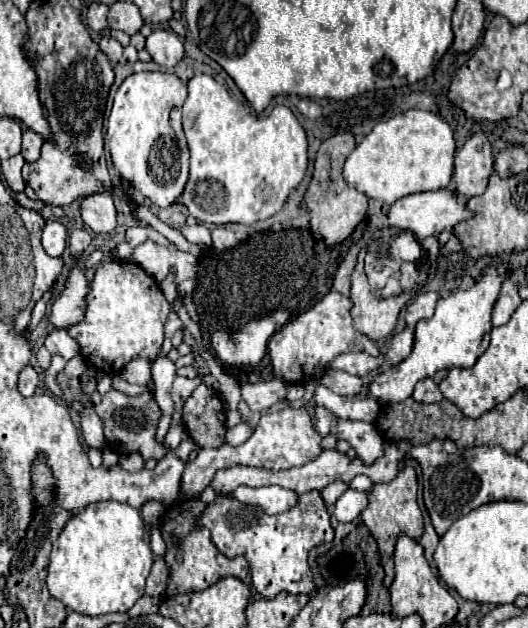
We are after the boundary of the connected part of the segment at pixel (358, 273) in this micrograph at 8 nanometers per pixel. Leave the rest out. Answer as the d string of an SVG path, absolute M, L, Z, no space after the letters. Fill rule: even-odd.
M364 251L358 255L358 263L352 273L350 299L354 303L350 311L354 319L354 327L374 341L384 339L394 331L398 313L406 303L406 295L382 299L372 293L364 271Z

